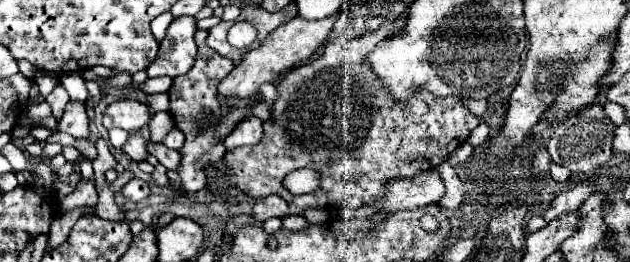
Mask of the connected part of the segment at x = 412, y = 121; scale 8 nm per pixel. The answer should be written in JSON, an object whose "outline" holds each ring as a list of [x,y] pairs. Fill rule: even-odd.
{"outline":[[[393,21],[387,23],[387,27],[353,41],[339,37],[327,43],[325,53],[317,61],[283,75],[277,85],[279,99],[273,103],[271,119],[263,125],[263,139],[253,147],[227,151],[219,167],[227,167],[231,171],[231,179],[213,179],[215,187],[225,189],[227,185],[235,185],[251,197],[279,195],[293,205],[289,209],[291,215],[299,215],[307,207],[355,209],[383,197],[385,181],[435,169],[439,163],[449,159],[449,155],[469,137],[481,119],[453,95],[413,95],[411,99],[403,99],[403,103],[391,103],[391,99],[383,95],[379,83],[375,83],[375,75],[363,67],[367,53],[381,43],[385,35],[393,35],[395,31],[401,31],[401,27],[401,21]],[[347,111],[351,111],[351,149],[347,139],[347,121],[335,119],[347,117]],[[299,167],[321,171],[319,189],[307,195],[293,195],[283,187],[283,177]]]}

